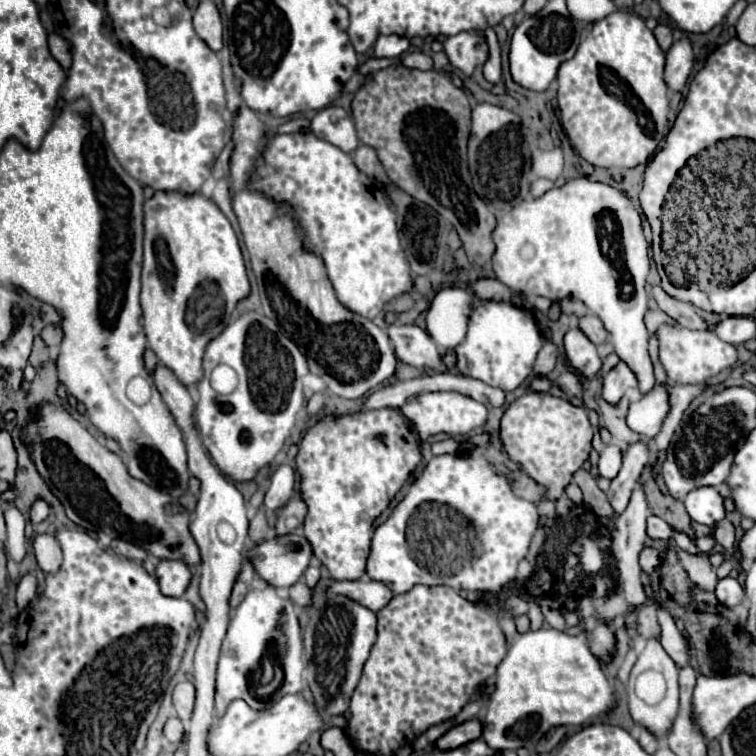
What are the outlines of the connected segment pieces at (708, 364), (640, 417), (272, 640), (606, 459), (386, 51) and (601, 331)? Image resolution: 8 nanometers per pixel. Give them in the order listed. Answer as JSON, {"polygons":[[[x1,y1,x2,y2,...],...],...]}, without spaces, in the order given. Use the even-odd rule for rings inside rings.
{"polygons":[[[661,326,657,330,659,338,659,360,673,384,701,384,707,378,729,368,737,360,737,350,733,344,723,342,715,332,707,330,685,330,681,326]],[[657,382,639,402,633,402,627,412,627,426,639,432,643,438,653,440,661,430,665,416,669,414,669,382]],[[267,584,259,588,251,588,243,602,237,608,237,614,231,618,221,654,219,654,219,664,217,664,217,688,215,688,215,708,217,714,221,716,227,706,233,700,245,700,251,708,259,710,259,702,269,702,273,700,273,694,277,690,269,690,261,686,261,658,267,652,275,652,277,660,283,668,283,690,285,694,299,692,303,688,303,638,301,638,301,628,299,620,293,608,293,602,287,598,281,598,277,594,277,588],[259,690,259,694,257,694]],[[607,446,603,450,603,454,599,456,597,470,599,470,601,478,613,480,621,470,621,448,619,446]],[[397,34,381,36,375,42,375,56,379,56,379,58,397,58,403,52,407,52,407,48,409,48,409,40,405,36,397,36]],[[587,314,579,320,579,328,585,332,585,336,593,342,593,344,603,344,607,340,607,330,603,326,603,322,595,316,595,314]]]}

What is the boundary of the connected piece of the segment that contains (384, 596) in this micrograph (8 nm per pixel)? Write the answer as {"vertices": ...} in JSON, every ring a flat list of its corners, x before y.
{"vertices":[[353,580,353,582,331,582,329,586,331,592,335,594,349,594,349,598,357,598,363,606,367,606,373,612,379,612,383,606,389,604,393,598,393,592,387,584,377,582,377,580]]}

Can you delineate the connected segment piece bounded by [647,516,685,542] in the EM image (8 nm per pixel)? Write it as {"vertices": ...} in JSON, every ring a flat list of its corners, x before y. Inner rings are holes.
{"vertices":[[649,516,649,520,647,520,647,536,653,538,653,540,669,540,669,538,675,538,679,542,683,542,683,538,685,538,685,534,675,532,665,520,661,520,657,516]]}

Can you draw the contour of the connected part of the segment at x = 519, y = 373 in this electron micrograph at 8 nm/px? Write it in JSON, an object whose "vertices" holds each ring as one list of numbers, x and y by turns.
{"vertices":[[487,300,473,308,469,318,469,330,465,342,455,348,457,372,483,380,489,386,505,392,515,390,521,382,533,374,537,352,543,346,543,338,531,310,517,308,511,302]]}

